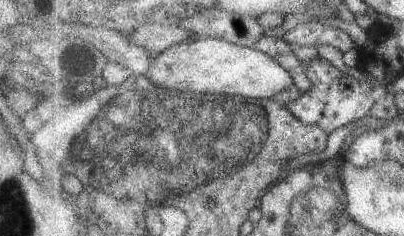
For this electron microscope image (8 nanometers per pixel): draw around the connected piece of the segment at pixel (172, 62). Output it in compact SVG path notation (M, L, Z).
M200 37L196 42L185 41L167 48L154 58L147 78L169 90L242 96L253 100L273 98L294 85L293 76L269 54L211 37Z

